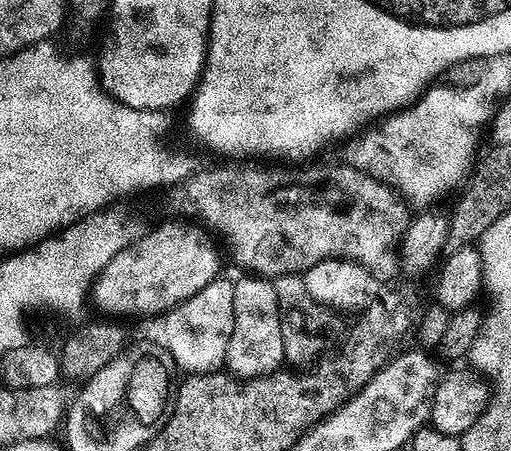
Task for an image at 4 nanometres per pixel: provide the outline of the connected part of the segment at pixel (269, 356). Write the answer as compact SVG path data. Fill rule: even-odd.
M243 274L240 280L234 281L235 289L233 290L233 338L229 338L229 350L227 351L227 359L225 361L226 371L231 375L239 377L241 380L252 380L258 376L268 376L270 372L280 371L284 367L283 358L283 339L281 338L281 310L277 304L277 290L274 283L268 277L258 274Z

